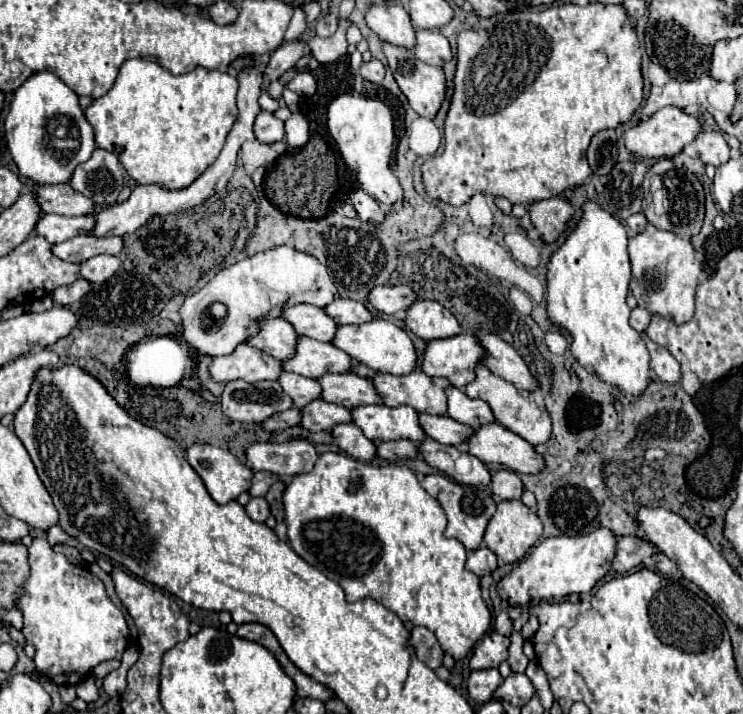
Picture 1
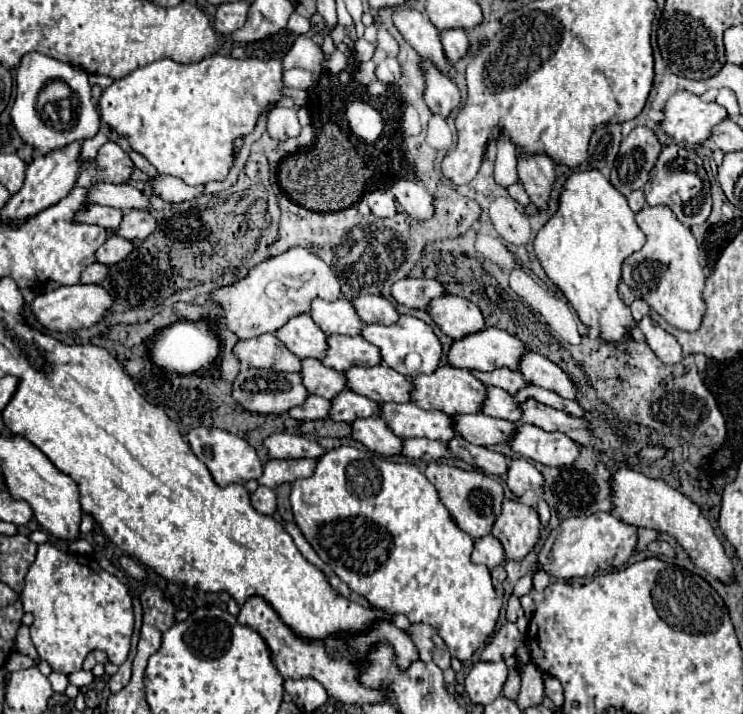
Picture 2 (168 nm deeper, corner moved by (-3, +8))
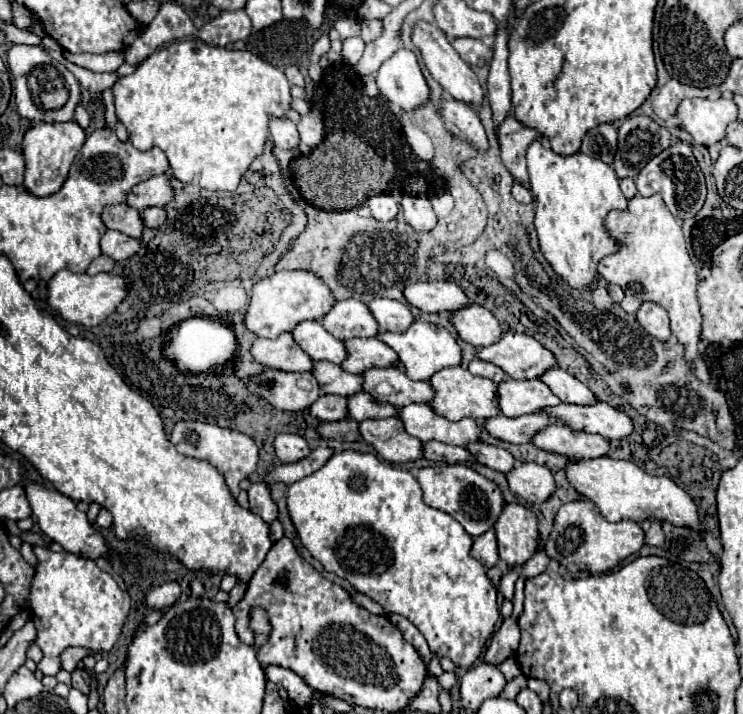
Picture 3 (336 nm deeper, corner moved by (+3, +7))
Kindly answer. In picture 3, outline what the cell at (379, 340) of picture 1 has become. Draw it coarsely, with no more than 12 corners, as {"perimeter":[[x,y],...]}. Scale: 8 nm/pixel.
{"perimeter":[[416,320],[378,336],[412,380],[458,366],[462,348],[446,328]]}

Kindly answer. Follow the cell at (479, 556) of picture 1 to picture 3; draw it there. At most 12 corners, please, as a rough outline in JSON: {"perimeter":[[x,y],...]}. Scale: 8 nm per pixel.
{"perimeter":[[496,534],[474,538],[470,556],[486,568],[496,566]]}

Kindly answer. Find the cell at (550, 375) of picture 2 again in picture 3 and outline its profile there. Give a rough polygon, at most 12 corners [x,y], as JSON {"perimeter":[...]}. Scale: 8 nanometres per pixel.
{"perimeter":[[562,368],[540,380],[566,404],[598,402],[594,392]]}

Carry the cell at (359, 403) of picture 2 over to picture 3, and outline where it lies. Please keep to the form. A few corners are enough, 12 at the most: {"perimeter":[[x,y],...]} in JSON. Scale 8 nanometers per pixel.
{"perimeter":[[368,392],[348,398],[350,418],[398,416],[398,408],[378,402]]}

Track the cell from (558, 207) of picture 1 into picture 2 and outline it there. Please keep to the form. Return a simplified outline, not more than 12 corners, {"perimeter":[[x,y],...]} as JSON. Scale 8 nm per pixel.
{"perimeter":[[518,157],[518,177],[530,201],[548,209],[554,161]]}

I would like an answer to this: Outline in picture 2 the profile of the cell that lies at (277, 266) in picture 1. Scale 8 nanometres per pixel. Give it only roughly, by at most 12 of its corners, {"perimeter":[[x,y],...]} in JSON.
{"perimeter":[[306,247],[208,293],[238,339],[274,333],[338,277]]}

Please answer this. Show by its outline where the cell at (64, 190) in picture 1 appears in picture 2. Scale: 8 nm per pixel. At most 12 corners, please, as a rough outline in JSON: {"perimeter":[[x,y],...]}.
{"perimeter":[[96,183],[84,203],[146,209],[146,195],[130,183]]}

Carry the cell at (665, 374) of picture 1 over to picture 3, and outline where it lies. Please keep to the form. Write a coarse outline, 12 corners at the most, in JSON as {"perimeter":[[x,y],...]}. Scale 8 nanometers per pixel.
{"perimeter":[[642,302],[638,322],[654,338],[670,338],[668,314]]}

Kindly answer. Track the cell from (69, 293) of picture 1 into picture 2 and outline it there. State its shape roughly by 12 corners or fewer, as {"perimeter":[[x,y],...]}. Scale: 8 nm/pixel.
{"perimeter":[[92,263],[82,271],[80,283],[100,285],[108,267]]}

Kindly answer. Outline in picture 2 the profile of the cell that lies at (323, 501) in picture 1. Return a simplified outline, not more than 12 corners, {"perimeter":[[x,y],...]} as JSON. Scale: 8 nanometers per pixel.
{"perimeter":[[342,445],[296,525],[372,607],[468,661],[502,601],[416,465]]}

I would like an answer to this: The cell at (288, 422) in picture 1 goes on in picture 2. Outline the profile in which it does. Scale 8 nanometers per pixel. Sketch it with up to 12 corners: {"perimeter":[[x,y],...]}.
{"perimeter":[[308,395],[288,411],[292,419],[324,419],[330,401]]}

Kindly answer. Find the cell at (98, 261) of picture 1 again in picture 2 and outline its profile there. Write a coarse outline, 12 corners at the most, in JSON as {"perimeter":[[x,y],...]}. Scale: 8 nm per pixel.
{"perimeter":[[112,235],[98,247],[96,261],[110,267],[130,251],[128,239]]}

